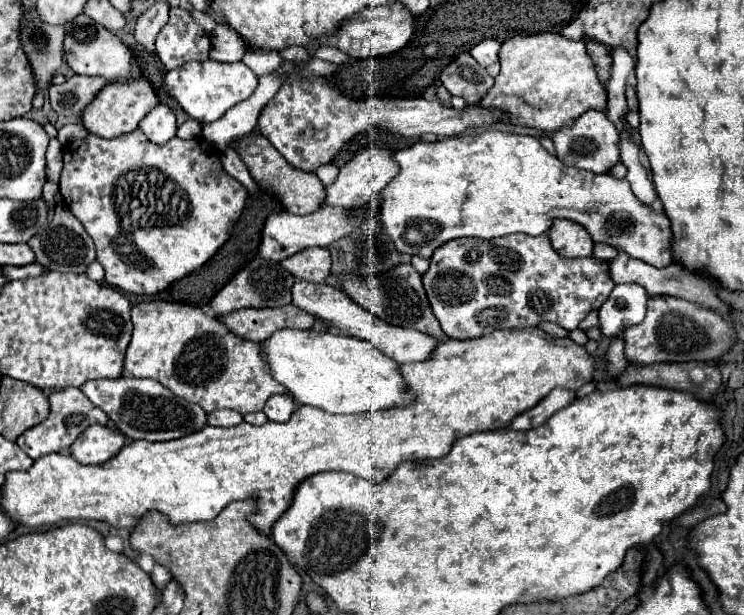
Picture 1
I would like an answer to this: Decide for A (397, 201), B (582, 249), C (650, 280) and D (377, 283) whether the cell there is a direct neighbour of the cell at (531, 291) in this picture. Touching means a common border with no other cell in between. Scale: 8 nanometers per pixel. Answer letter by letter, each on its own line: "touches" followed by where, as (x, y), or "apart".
A: touches (487, 239)
B: touches (561, 254)
C: touches (608, 275)
D: touches (431, 308)

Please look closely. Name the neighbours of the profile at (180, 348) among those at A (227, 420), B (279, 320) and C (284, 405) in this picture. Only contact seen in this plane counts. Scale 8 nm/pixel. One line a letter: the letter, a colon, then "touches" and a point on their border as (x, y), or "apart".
A: touches (226, 408)
B: touches (237, 334)
C: touches (272, 396)

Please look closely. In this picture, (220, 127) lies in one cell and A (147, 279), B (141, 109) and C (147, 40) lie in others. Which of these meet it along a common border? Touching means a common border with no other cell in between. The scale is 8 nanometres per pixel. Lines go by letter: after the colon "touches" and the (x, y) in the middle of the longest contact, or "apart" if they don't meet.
A: touches (209, 143)
B: apart
C: apart

